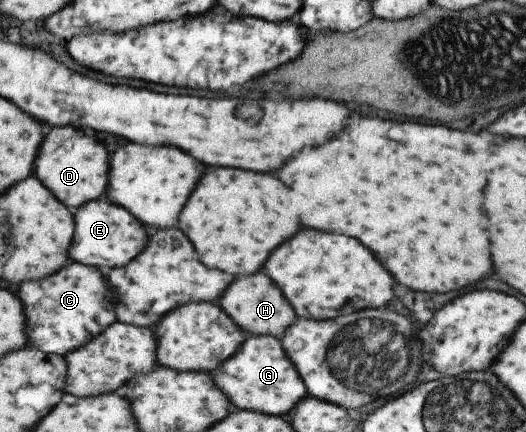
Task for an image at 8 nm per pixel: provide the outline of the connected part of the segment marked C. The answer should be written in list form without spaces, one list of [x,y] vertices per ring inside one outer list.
[[[73,261],[45,280],[21,284],[19,298],[27,314],[27,336],[35,347],[47,354],[65,357],[117,321],[115,294],[105,284],[105,278],[97,268]]]

